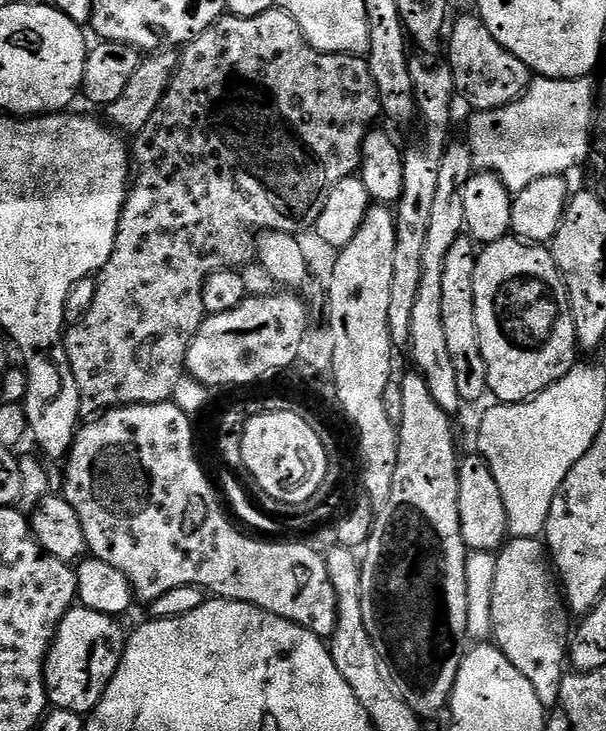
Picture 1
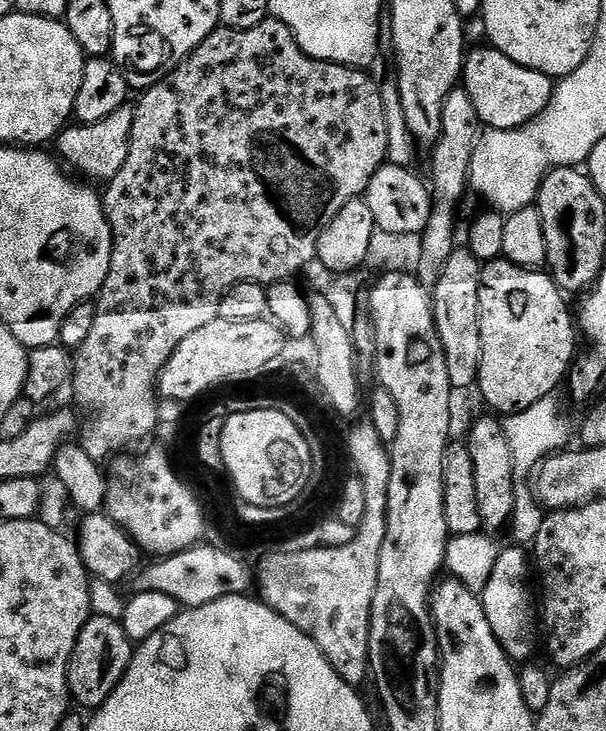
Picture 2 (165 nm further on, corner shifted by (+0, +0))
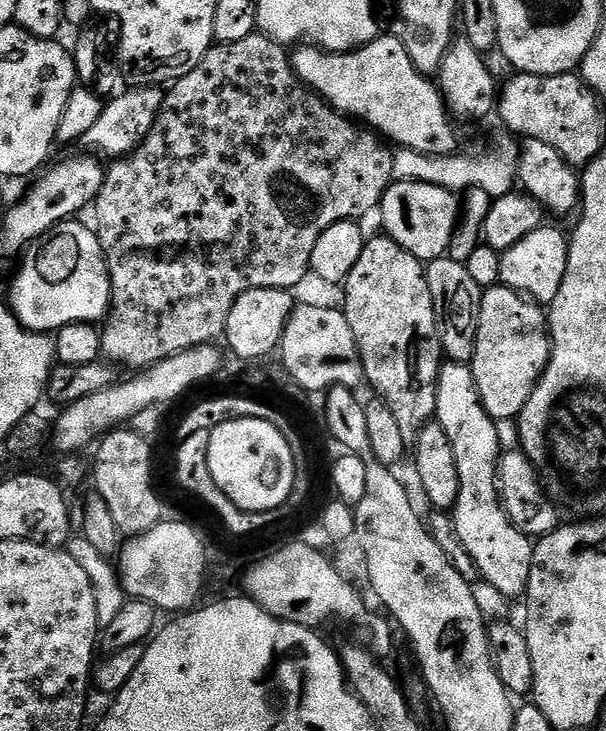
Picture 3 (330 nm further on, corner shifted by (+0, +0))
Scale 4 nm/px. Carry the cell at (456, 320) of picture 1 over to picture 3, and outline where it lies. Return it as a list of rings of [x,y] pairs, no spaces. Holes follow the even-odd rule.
[[[441,258],[429,260],[426,264],[428,289],[432,295],[432,305],[438,321],[438,335],[442,348],[448,352],[453,361],[471,361],[472,352],[476,349],[476,328],[480,324],[480,297],[482,286],[474,282],[467,263]]]

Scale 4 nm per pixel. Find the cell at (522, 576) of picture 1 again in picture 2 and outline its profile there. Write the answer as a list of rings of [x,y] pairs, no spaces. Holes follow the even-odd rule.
[[[520,546],[505,547],[501,551],[498,562],[494,562],[494,574],[490,574],[490,582],[486,582],[482,593],[482,603],[486,610],[486,618],[490,622],[490,630],[498,638],[504,653],[513,662],[528,662],[533,658],[532,651],[538,644],[538,628],[532,625],[534,620],[534,596],[528,593],[528,572],[530,576],[530,556]]]

